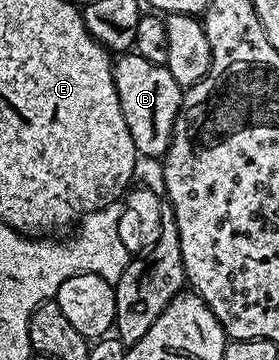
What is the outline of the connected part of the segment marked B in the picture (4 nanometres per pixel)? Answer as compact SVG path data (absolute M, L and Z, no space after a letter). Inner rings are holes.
M124 52L115 59L112 67L114 88L118 92L118 104L122 104L122 116L134 140L137 155L159 159L168 151L172 139L174 120L180 111L182 87L174 76L170 76L167 66L150 64L142 55Z

